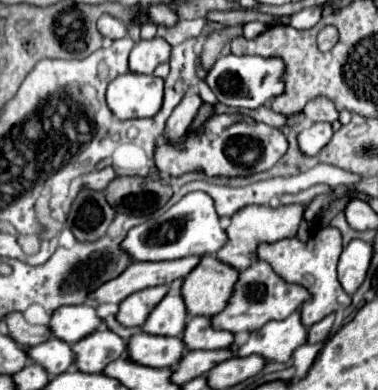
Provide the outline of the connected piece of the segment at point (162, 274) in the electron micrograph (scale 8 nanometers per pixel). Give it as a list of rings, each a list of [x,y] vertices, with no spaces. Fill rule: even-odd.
[[[186,256],[182,260],[162,260],[162,262],[134,262],[118,278],[106,282],[96,292],[90,294],[98,304],[122,302],[126,296],[160,284],[172,284],[176,278],[186,278],[200,256]]]

